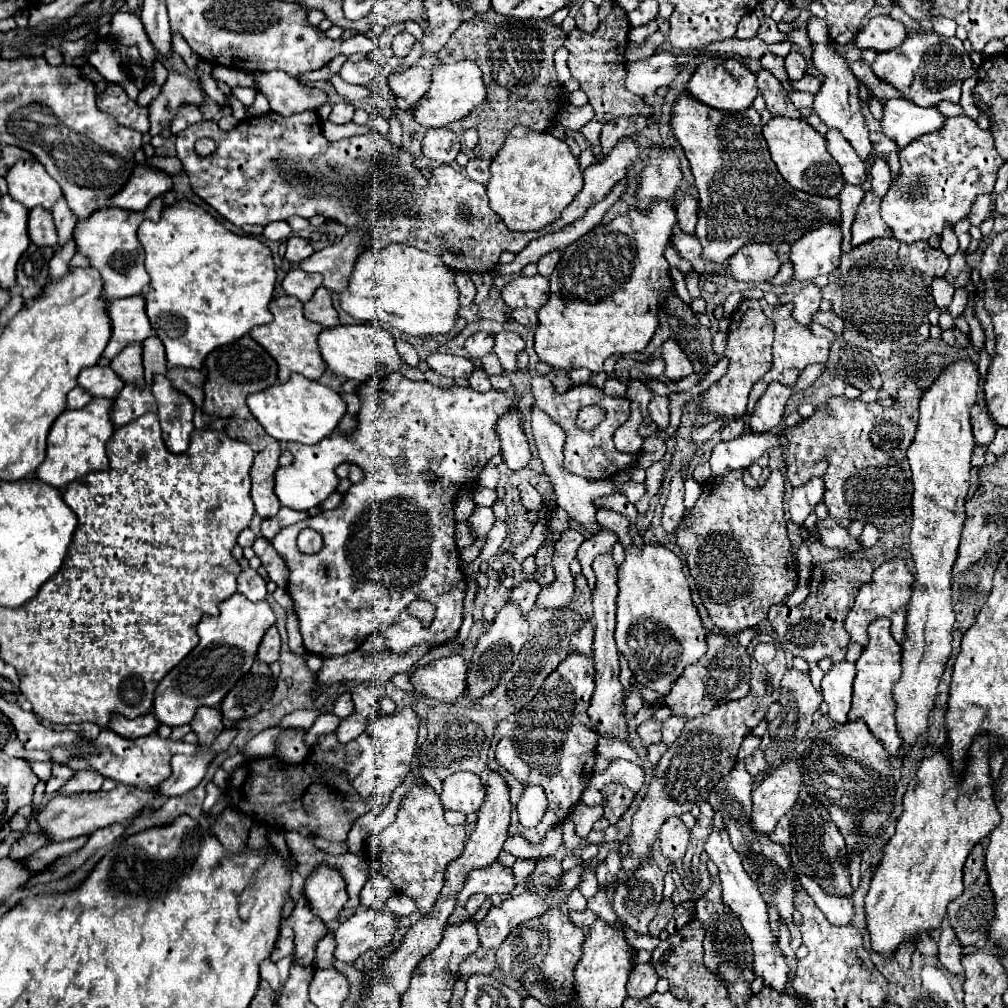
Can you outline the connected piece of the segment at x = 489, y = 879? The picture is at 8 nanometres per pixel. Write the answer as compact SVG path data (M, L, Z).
M494 862L494 864L490 864L488 868L472 870L472 872L468 874L466 886L464 886L464 890L458 894L458 904L464 906L466 900L470 898L470 894L476 894L476 892L482 892L482 894L486 894L486 896L508 894L508 892L512 892L514 886L516 886L516 882L514 882L514 872L512 872L512 868Z

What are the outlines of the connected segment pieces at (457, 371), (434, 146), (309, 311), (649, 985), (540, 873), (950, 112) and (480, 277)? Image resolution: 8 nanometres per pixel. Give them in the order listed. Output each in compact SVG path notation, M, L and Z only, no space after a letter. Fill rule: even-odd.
M434 352L426 358L430 370L434 370L436 374L448 376L448 378L468 378L472 374L472 360L468 358L460 358L460 356L452 356L452 354L442 354L442 352Z
M434 128L428 130L422 142L422 152L424 156L440 162L440 164L450 164L456 160L460 154L460 140L452 130L446 128Z
M324 286L314 292L308 304L304 304L304 316L312 322L322 324L324 328L332 328L338 324L338 312L334 310L332 296Z
M636 964L632 968L630 980L626 984L626 992L632 998L646 998L654 992L654 986L658 982L656 970L652 968L652 964Z
M556 856L538 860L536 868L532 872L532 890L534 888L542 890L544 886L556 884L556 880L560 878L560 874L562 874L562 866L560 866L560 860Z
M942 101L938 103L935 108L938 108L942 114L946 117L954 117L961 114L964 114L962 107L959 103L952 103L948 101Z
M484 272L484 274L470 274L470 276L472 276L472 280L476 284L476 290L478 290L476 298L474 298L474 304L480 304L488 296L488 292L492 288L492 276L488 272Z

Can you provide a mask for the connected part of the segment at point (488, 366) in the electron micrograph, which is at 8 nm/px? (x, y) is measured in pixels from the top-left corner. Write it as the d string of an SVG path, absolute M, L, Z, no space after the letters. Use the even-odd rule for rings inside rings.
M488 354L488 356L484 356L484 358L480 360L480 364L482 364L482 368L486 370L486 374L490 374L490 376L494 376L494 374L502 374L502 372L504 372L502 366L500 366L500 360L496 358L496 354Z

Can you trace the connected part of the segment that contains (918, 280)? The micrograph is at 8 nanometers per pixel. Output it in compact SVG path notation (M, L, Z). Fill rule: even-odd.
M876 238L862 246L852 248L848 254L840 256L840 266L836 268L836 272L832 272L828 276L830 284L822 288L822 298L832 302L832 312L844 320L842 336L850 346L862 344L862 350L868 350L874 356L878 356L880 360L886 360L894 352L904 350L904 346L922 344L930 338L928 312L934 308L930 282L936 276L944 276L946 270L948 270L948 256L944 256L944 252L940 252L938 248L932 248L928 242L916 242L916 244L908 246L896 238L890 238L890 240ZM856 332L866 332L866 336L856 338Z

